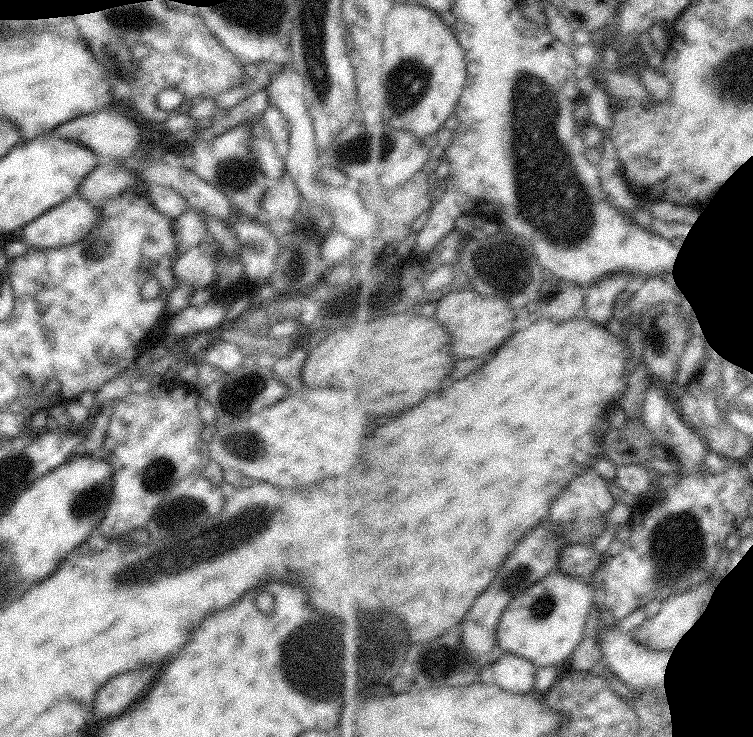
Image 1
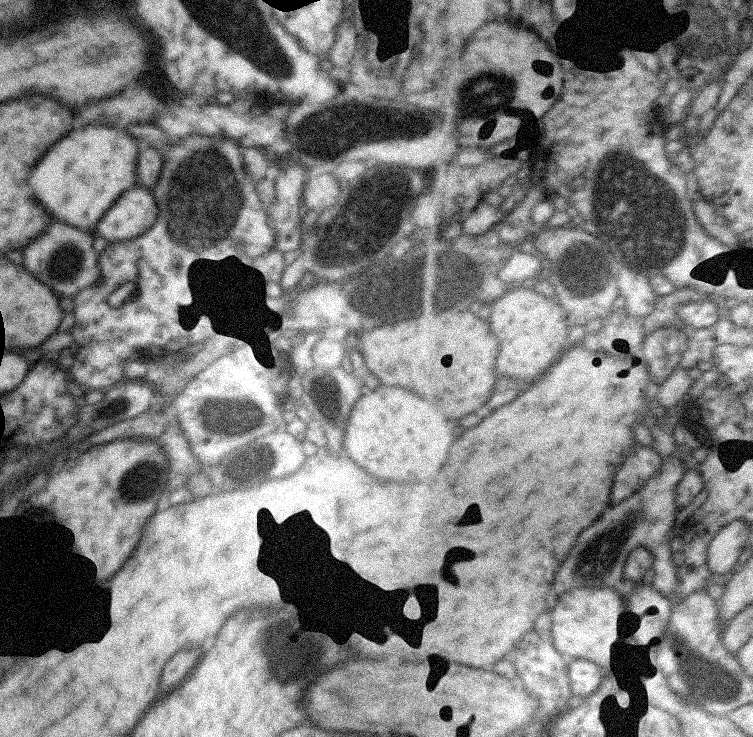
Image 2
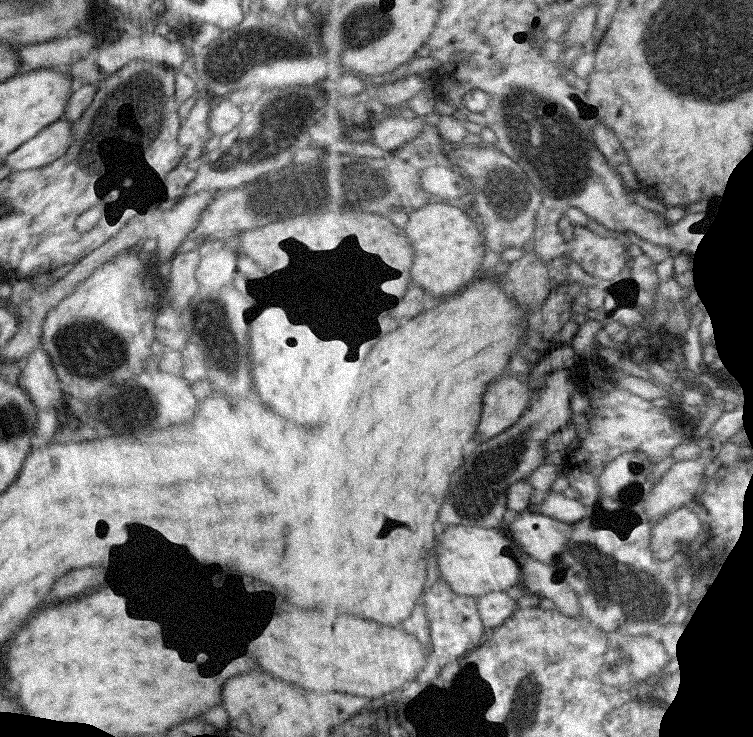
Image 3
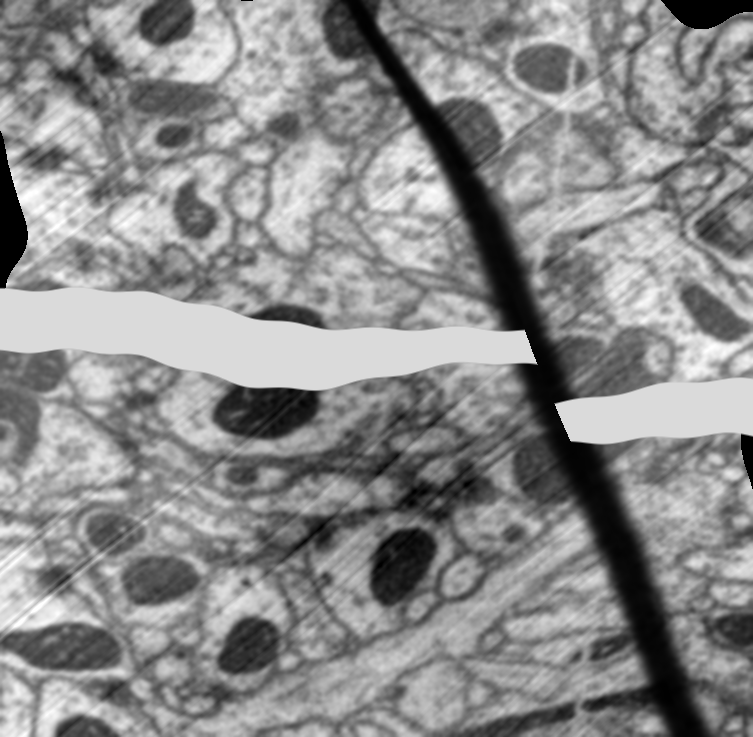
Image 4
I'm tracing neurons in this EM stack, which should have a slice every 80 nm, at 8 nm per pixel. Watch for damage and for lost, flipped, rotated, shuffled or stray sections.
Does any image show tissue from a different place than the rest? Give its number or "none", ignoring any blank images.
4

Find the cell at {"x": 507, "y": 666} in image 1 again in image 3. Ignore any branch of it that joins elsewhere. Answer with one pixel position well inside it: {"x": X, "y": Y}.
{"x": 495, "y": 608}

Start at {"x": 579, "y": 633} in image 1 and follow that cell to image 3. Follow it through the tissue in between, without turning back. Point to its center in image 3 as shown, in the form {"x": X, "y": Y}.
{"x": 469, "y": 560}

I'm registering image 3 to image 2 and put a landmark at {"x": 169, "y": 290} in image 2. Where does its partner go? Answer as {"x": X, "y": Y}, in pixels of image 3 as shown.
{"x": 56, "y": 212}

